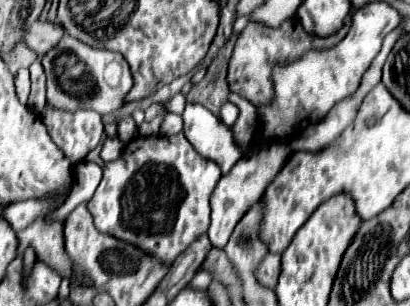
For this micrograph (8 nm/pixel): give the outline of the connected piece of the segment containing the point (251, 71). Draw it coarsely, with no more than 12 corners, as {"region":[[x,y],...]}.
{"region":[[299,20],[279,28],[249,22],[227,80],[257,108],[273,102],[275,66],[327,50],[349,32],[307,34]]}

